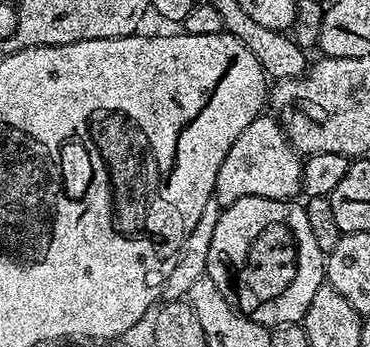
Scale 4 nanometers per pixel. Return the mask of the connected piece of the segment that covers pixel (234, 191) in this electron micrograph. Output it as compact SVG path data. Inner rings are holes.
M260 115L232 143L220 171L216 175L213 200L225 207L245 197L263 197L289 201L302 193L303 158L293 148L281 124L273 116Z

